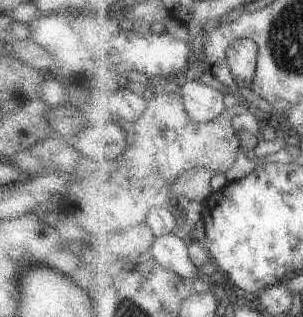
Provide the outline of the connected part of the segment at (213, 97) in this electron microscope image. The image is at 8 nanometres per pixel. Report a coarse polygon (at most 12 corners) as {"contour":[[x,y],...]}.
{"contour":[[200,79],[178,91],[190,116],[209,123],[226,113],[226,96]]}

